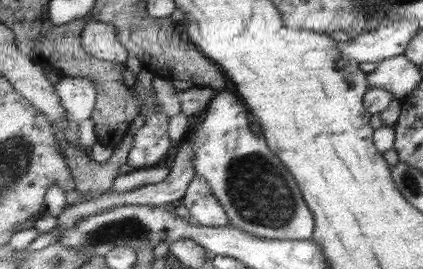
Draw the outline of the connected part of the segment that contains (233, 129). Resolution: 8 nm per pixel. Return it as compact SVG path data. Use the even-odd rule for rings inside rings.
M225 90L215 92L207 107L207 118L201 122L194 134L189 133L187 137L195 151L195 173L210 184L212 193L220 200L220 205L227 213L230 226L266 239L310 240L312 234L315 234L315 217L312 216L307 201L303 199L295 176L267 146L267 140L258 138L250 130L249 114L246 105L240 102L240 97Z

